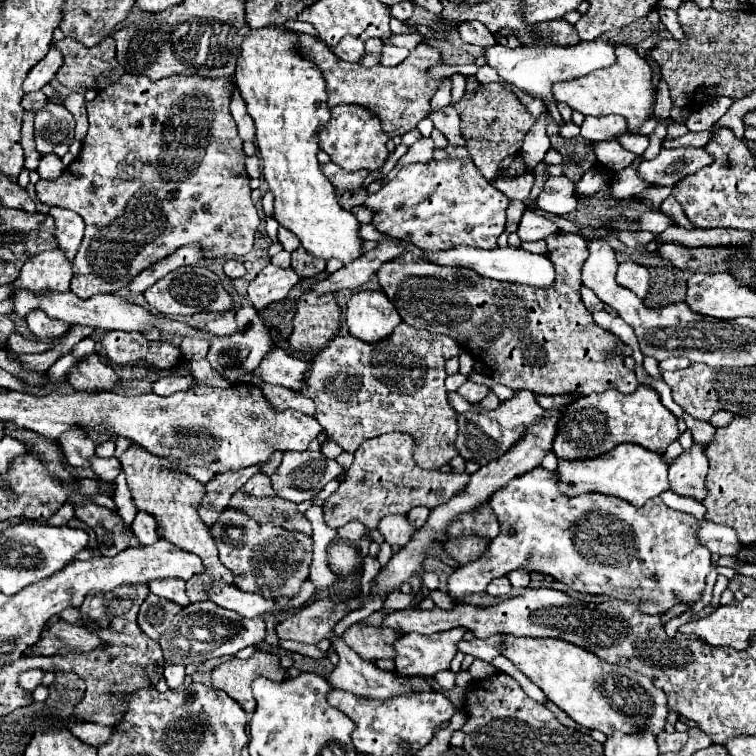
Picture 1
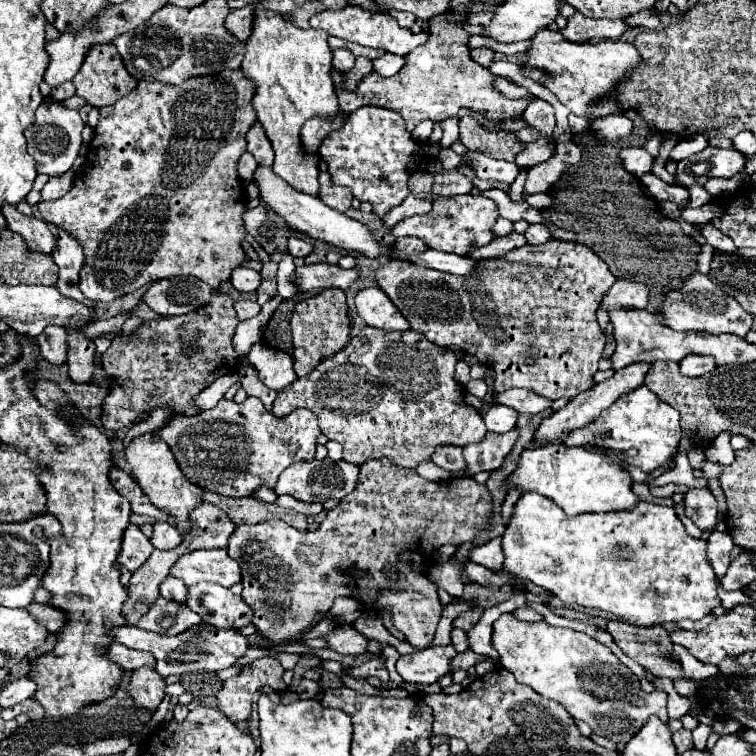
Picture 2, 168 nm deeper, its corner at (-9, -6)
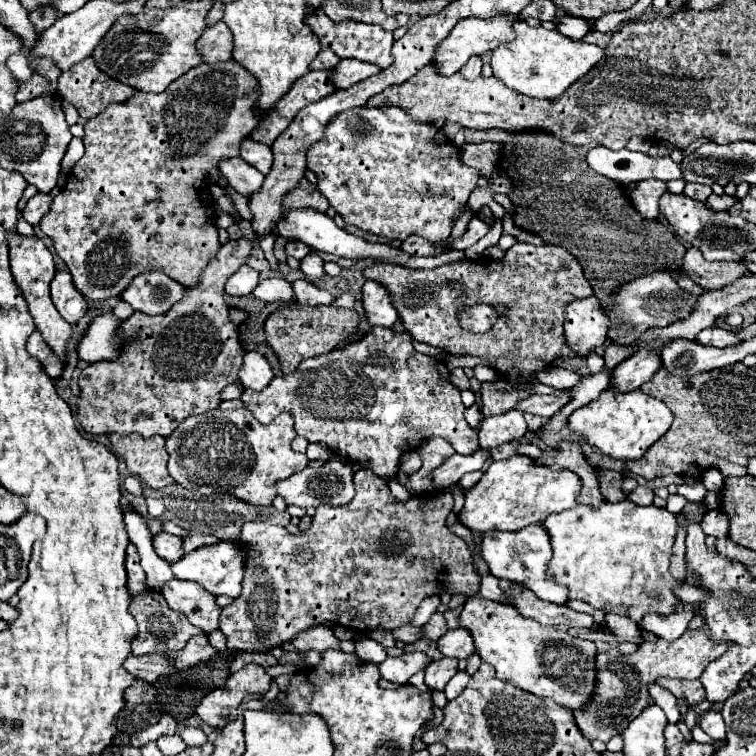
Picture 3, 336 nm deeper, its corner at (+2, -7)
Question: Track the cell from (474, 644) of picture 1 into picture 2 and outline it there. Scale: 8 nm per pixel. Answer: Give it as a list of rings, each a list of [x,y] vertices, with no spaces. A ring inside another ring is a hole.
[[[465,650],[465,652],[457,654],[457,656],[451,660],[451,668],[453,668],[453,670],[457,670],[457,668],[469,670],[471,666],[475,666],[475,664],[479,664],[479,662],[483,662],[483,660],[487,660],[487,656],[475,654],[473,650]]]

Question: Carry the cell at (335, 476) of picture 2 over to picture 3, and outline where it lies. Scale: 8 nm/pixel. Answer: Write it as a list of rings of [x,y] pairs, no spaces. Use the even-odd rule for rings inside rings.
[[[330,459],[322,467],[306,467],[300,473],[278,481],[276,485],[278,495],[286,499],[288,505],[298,505],[298,507],[318,507],[322,503],[338,507],[346,505],[354,497],[354,485],[352,485],[352,463],[346,459]]]

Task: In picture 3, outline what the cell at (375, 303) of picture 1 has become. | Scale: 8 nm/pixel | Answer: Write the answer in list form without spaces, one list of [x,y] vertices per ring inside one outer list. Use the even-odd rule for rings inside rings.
[[[366,281],[362,289],[362,303],[370,325],[392,327],[396,323],[398,313],[392,305],[392,295],[388,295],[388,289],[384,285],[376,281]]]

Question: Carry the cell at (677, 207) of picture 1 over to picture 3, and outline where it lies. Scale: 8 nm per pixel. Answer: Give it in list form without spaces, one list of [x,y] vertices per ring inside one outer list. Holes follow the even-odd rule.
[[[686,183],[686,189],[684,189],[684,195],[700,201],[700,203],[706,203],[706,199],[712,195],[712,189],[708,185],[700,185],[700,183]]]

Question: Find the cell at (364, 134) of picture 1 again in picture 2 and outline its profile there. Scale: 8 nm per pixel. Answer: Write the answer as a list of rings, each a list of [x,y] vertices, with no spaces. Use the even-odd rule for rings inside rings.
[[[359,108],[351,112],[343,126],[333,130],[319,146],[321,158],[329,164],[329,174],[339,186],[349,186],[361,202],[371,202],[373,212],[383,218],[409,194],[407,178],[411,170],[423,168],[423,150],[411,140],[399,114],[387,108]]]

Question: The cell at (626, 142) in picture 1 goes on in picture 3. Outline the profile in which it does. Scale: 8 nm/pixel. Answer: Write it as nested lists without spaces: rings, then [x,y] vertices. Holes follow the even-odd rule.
[[[594,147],[588,151],[586,161],[594,171],[618,183],[632,183],[644,179],[682,179],[680,165],[674,163],[670,157],[654,159],[650,155],[634,153],[628,149],[612,151],[606,147]]]

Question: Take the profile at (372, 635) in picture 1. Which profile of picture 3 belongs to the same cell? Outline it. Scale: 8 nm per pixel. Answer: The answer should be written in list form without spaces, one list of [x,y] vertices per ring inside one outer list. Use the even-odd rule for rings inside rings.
[[[320,625],[320,627],[312,627],[308,631],[302,631],[296,639],[290,639],[288,643],[282,643],[280,647],[284,651],[304,653],[304,651],[316,649],[316,651],[324,653],[326,649],[338,649],[338,645],[340,645],[340,641],[334,637],[334,633],[328,627]]]

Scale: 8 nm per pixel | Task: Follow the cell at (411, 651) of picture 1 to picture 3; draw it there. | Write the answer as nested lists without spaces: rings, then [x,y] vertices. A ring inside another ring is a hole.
[[[404,653],[400,657],[388,657],[386,661],[382,661],[380,675],[386,681],[404,685],[416,671],[426,669],[428,663],[430,663],[430,659],[424,653]]]

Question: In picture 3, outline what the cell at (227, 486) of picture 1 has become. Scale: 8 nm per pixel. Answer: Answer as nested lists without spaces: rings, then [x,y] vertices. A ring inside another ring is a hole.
[[[190,533],[188,537],[184,537],[184,551],[190,553],[194,549],[200,549],[200,547],[206,547],[206,545],[214,545],[218,543],[220,539],[214,537],[214,535],[200,535],[200,533]]]

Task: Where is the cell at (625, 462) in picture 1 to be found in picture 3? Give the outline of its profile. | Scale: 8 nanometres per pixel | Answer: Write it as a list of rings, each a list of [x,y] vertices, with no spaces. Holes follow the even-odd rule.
[[[514,455],[484,467],[482,479],[468,491],[466,503],[458,513],[458,521],[476,533],[486,531],[520,531],[526,525],[544,521],[552,513],[576,507],[576,497],[582,489],[580,479],[572,471],[552,471],[538,467],[530,457]]]

